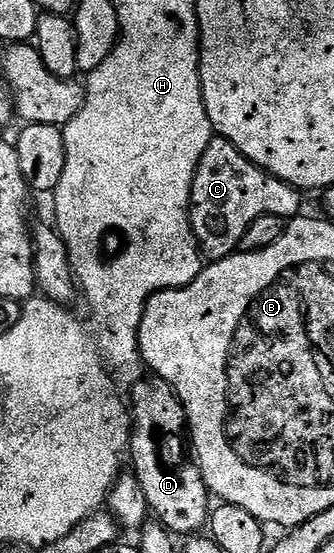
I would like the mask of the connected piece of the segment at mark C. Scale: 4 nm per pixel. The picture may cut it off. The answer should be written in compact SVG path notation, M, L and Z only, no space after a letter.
M213 136L206 151L202 151L192 184L190 219L201 254L208 259L219 259L237 252L242 235L246 235L246 227L250 227L254 219L262 219L262 215L285 219L301 216L300 197L301 190L259 169L234 147L234 143L225 137Z

